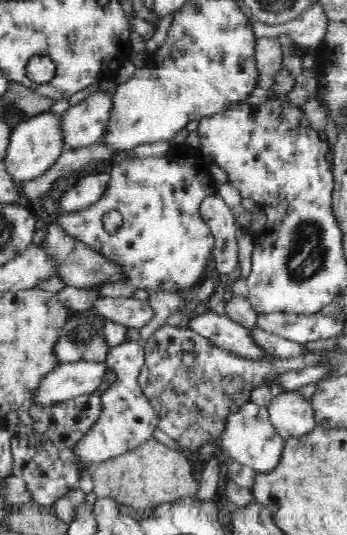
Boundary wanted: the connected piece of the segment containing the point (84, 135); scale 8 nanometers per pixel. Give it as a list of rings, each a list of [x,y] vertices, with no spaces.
[[[97,91],[62,113],[65,145],[79,148],[102,142],[109,132],[114,93]]]

